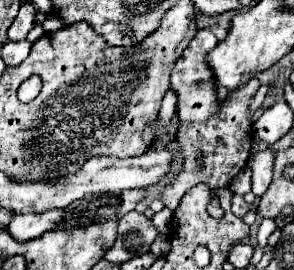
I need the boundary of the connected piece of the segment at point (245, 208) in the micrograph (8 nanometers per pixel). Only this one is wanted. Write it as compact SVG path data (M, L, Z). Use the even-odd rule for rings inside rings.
M233 196L233 214L235 216L239 216L239 218L243 218L247 212L251 212L255 206L253 204L247 204L245 200L243 200L243 196Z

